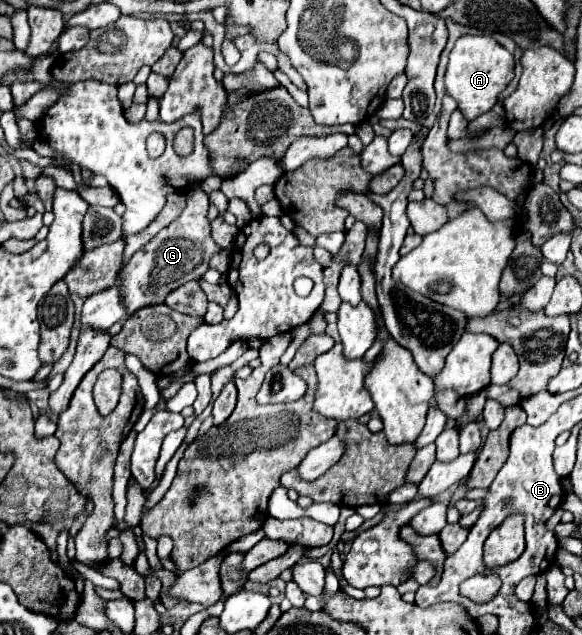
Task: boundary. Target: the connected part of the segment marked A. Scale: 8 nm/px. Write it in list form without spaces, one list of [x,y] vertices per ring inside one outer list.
[[[464,35],[456,41],[448,61],[446,91],[458,101],[458,109],[468,121],[490,111],[498,103],[498,95],[508,87],[512,79],[514,79],[514,57],[496,39],[486,35],[480,37]]]

